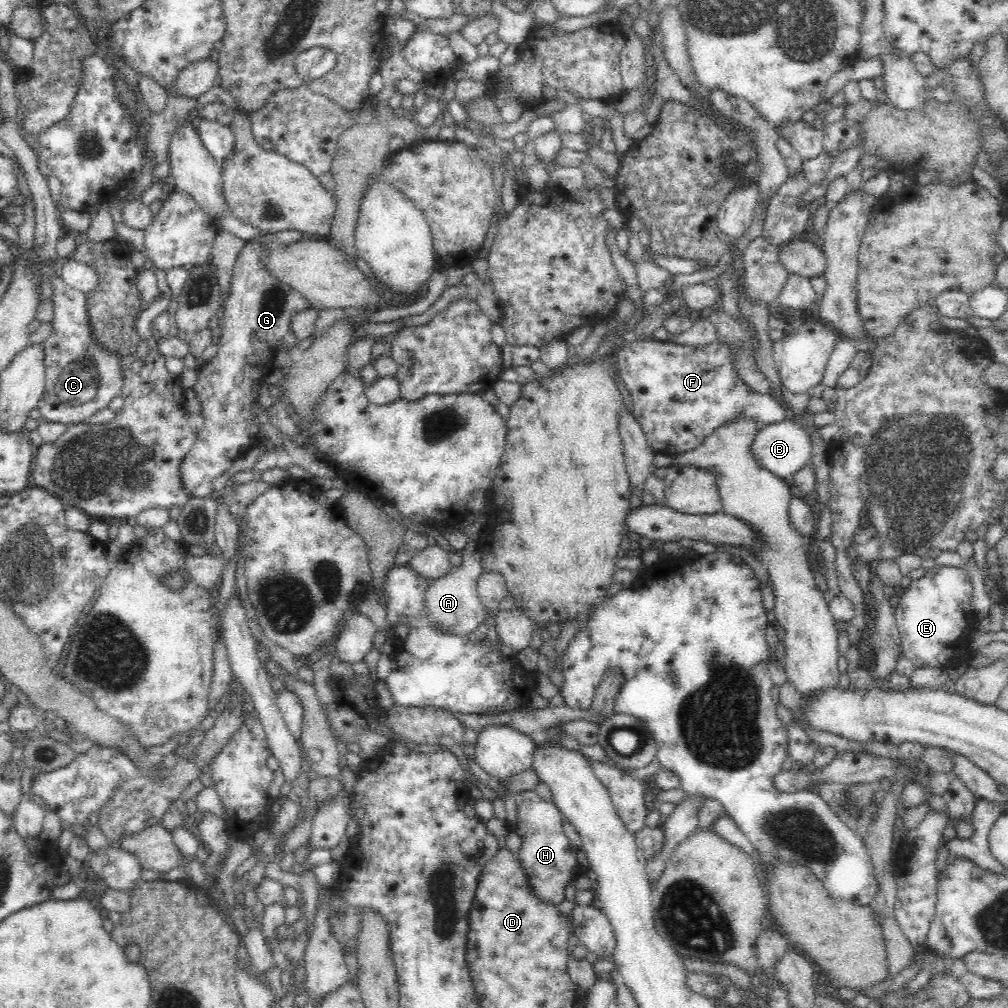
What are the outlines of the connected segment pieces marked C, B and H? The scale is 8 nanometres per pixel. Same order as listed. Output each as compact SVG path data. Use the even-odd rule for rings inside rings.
M56 269L56 274L52 276L52 301L54 302L54 318L51 321L52 329L49 338L42 342L46 352L45 370L46 380L44 394L38 401L39 418L44 422L57 422L70 426L88 422L92 414L108 406L108 403L120 394L122 380L124 375L120 372L123 367L119 356L111 354L105 348L99 348L91 334L91 327L87 321L86 313L86 294L82 291L75 290L60 278Z
M788 418L778 424L764 426L754 438L751 449L762 468L784 479L810 465L811 434Z
M535 789L514 794L518 809L518 825L513 831L522 837L522 848L518 850L522 868L528 877L533 893L554 905L565 899L564 888L570 878L579 871L577 849L570 844L564 834L563 817L553 802L546 802L538 796Z

